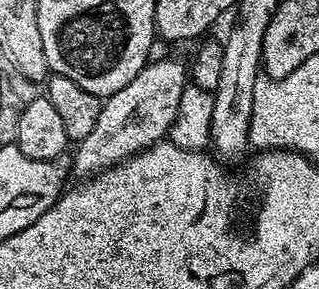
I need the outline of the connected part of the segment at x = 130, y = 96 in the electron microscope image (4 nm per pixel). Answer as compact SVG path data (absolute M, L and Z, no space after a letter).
M162 58L159 62L154 60L147 64L133 80L124 84L124 88L120 88L120 92L109 95L103 101L100 120L96 120L96 128L92 128L92 132L88 132L88 136L84 136L84 140L77 143L75 150L78 151L74 154L74 170L72 166L73 177L75 174L78 180L92 178L96 174L109 170L111 166L117 166L126 159L133 158L141 150L147 150L149 146L163 141L171 133L174 123L178 120L180 100L187 85L187 63L185 66L184 63L177 62L174 58Z

